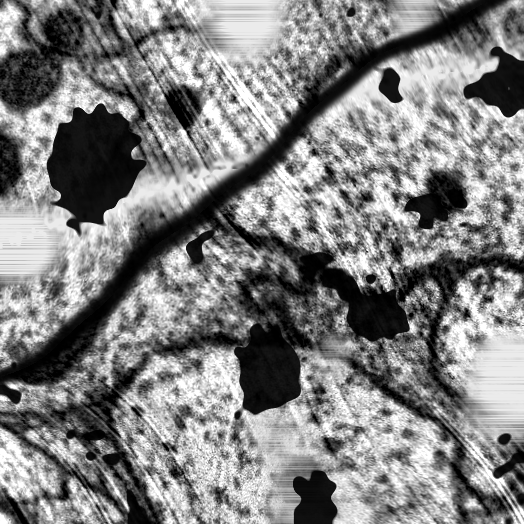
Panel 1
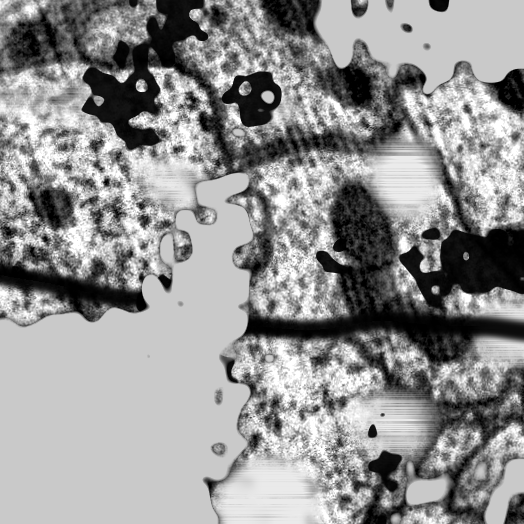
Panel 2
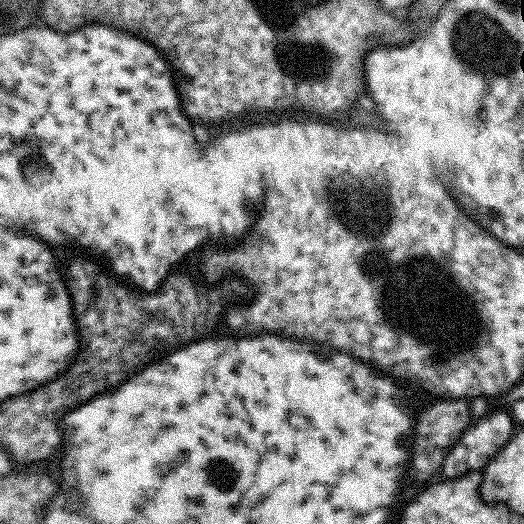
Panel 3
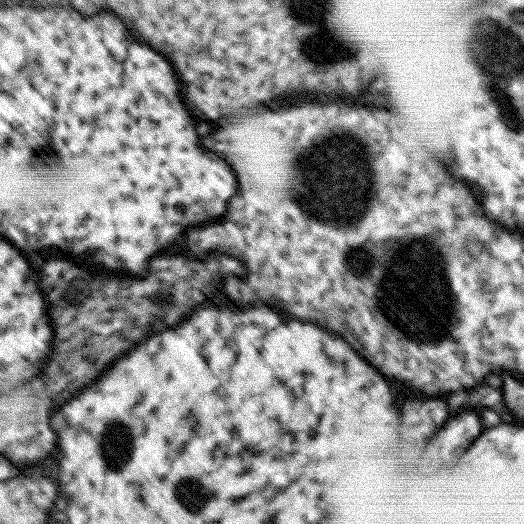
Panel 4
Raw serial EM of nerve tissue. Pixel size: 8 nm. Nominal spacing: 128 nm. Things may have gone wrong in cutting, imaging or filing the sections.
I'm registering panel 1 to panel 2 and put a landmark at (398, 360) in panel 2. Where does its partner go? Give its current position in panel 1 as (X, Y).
(96, 374)

